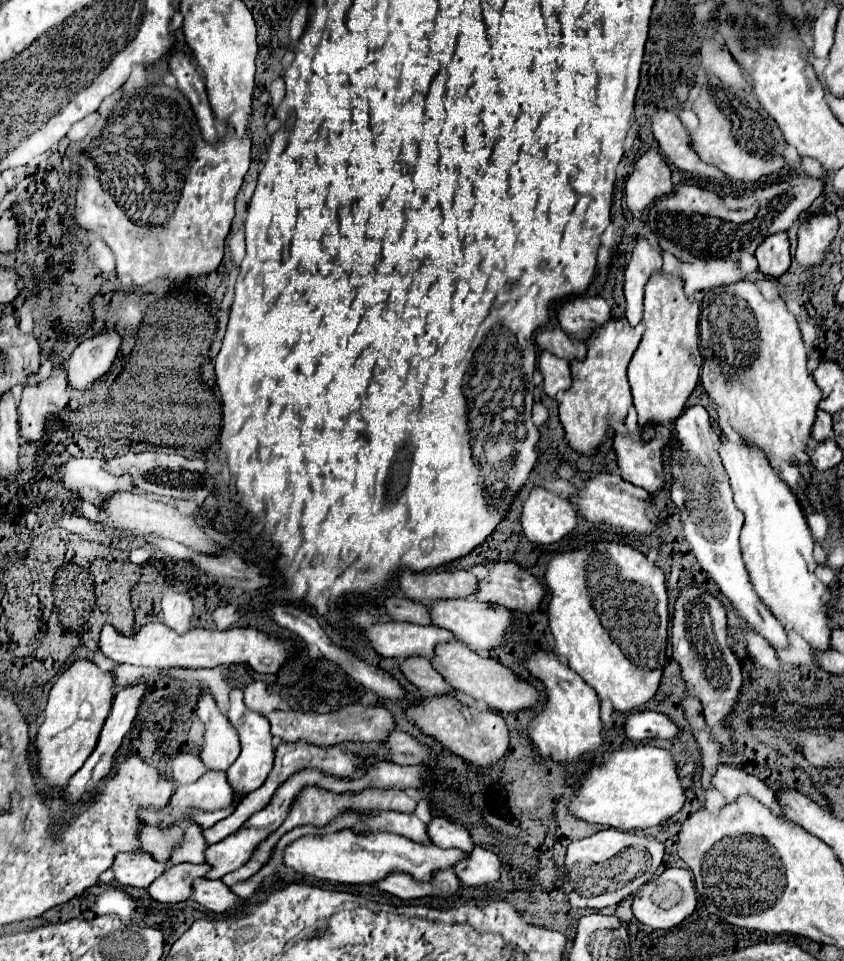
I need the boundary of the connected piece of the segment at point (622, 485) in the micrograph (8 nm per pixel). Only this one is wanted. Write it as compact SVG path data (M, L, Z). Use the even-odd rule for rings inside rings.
M562 464L560 470L558 470L558 474L560 474L560 478L564 478L568 482L574 482L580 488L580 492L574 498L570 498L570 502L590 522L610 524L610 526L622 528L626 532L636 532L640 536L648 536L656 528L660 528L664 524L660 518L648 518L646 516L646 510L654 504L652 496L644 488L636 488L634 484L622 480L622 476L616 476L616 474L598 474L594 478L590 478L590 480L584 480L584 478L580 478L576 474L576 468L572 468L568 464Z

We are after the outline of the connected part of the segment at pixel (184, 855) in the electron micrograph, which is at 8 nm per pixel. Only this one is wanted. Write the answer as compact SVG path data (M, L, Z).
M186 824L186 836L184 840L174 848L172 852L172 862L180 864L180 862L192 862L192 864L202 864L204 862L204 852L206 852L206 844L204 844L204 830L196 828L196 824Z

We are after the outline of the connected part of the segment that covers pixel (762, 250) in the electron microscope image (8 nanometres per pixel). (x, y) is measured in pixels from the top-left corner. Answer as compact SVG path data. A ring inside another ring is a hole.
M784 232L768 236L756 250L756 260L764 276L780 278L790 268L790 244Z

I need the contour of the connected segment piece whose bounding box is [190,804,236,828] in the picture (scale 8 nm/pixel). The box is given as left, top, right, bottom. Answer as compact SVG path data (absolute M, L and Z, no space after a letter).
M234 804L232 808L228 808L228 810L216 810L216 812L198 812L198 814L194 814L194 816L192 816L192 820L190 820L190 822L200 824L202 828L210 828L210 826L214 826L218 820L222 820L222 818L230 816L230 814L234 812L234 808L236 808L236 804Z

